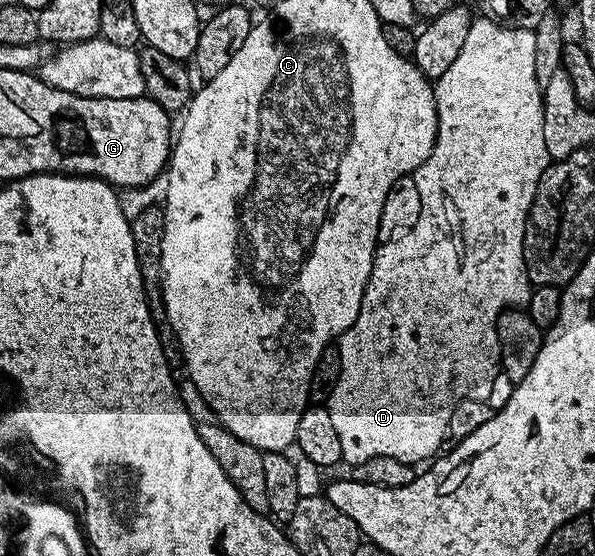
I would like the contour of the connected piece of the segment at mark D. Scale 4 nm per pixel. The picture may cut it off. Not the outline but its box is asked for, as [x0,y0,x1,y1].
[328,17,552,467]

